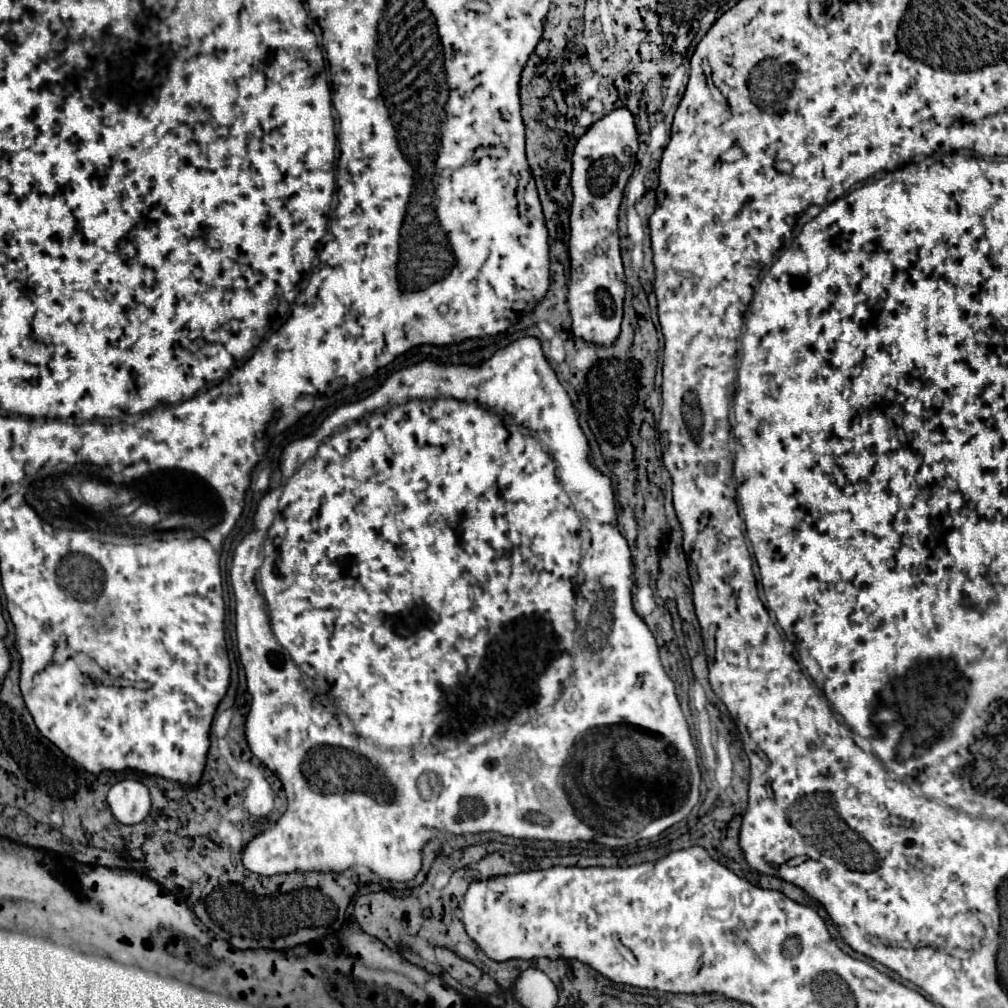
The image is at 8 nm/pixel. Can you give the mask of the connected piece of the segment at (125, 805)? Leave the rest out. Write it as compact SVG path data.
M125 779L109 789L107 803L113 817L123 825L135 825L145 819L151 809L149 789L135 779Z

